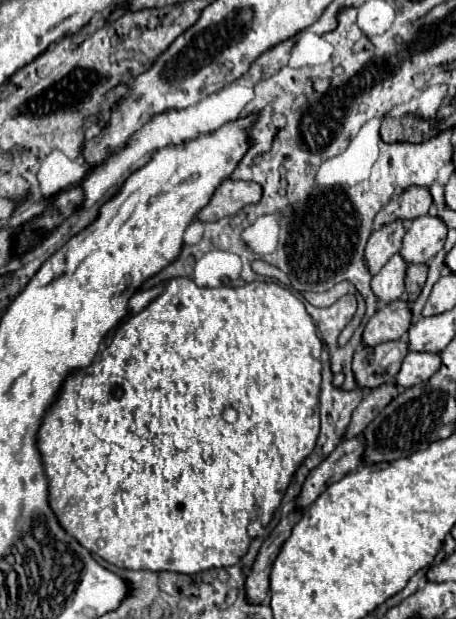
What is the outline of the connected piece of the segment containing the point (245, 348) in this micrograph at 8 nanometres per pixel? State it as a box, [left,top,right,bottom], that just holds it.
[37,277,323,575]

